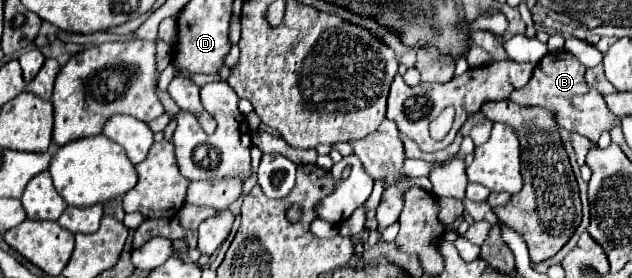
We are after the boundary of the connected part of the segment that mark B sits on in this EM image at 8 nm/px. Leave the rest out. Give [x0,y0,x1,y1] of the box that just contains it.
[509,51,615,141]

